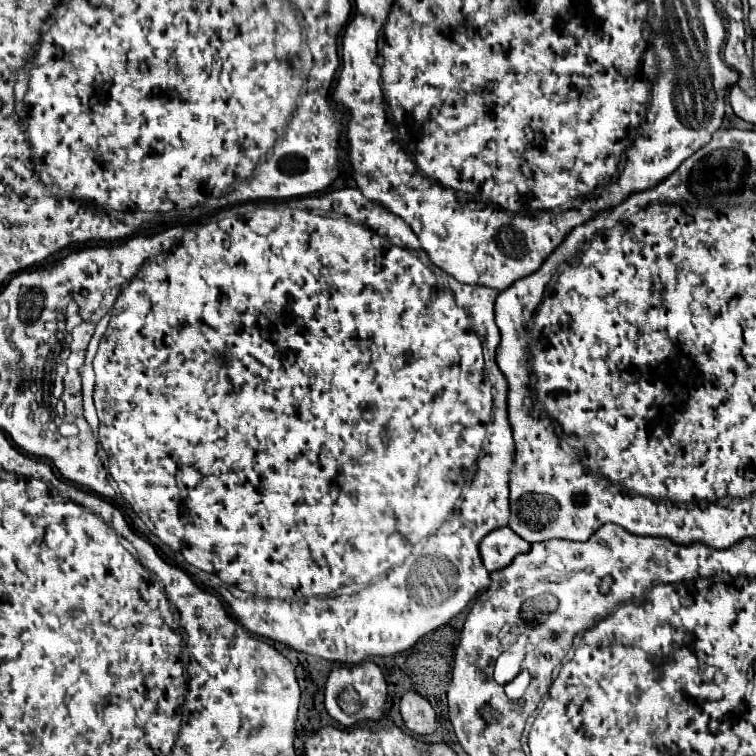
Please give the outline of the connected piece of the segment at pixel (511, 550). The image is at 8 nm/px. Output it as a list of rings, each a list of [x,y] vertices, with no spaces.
[[[505,526],[489,532],[481,540],[479,550],[487,572],[495,572],[511,564],[517,554],[527,554],[531,550],[531,544],[525,542],[521,536],[515,536],[515,532]]]

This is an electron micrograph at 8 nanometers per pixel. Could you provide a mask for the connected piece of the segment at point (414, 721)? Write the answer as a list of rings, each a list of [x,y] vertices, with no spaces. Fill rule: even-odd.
[[[409,690],[401,698],[401,716],[407,730],[413,736],[429,736],[435,732],[437,714],[431,704],[419,696],[415,690]]]

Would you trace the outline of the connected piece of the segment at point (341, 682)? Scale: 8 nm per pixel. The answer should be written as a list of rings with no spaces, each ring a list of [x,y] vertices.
[[[363,662],[357,666],[341,666],[335,668],[327,678],[327,692],[325,692],[325,708],[333,720],[351,728],[363,720],[381,720],[383,708],[387,700],[387,682],[373,662]]]

